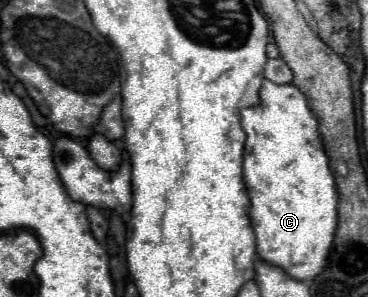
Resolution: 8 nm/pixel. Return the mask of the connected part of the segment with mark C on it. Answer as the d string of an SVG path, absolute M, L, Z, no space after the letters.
M270 80L262 82L260 104L240 110L240 120L246 132L242 176L250 198L248 216L256 234L256 254L262 262L282 268L294 280L314 280L324 272L338 228L338 190L318 134L318 120L312 116L304 94L296 86L278 86Z

